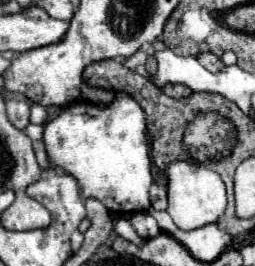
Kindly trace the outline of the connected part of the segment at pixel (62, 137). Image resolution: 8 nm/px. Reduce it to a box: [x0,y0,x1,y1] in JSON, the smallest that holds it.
[44,94,152,212]

